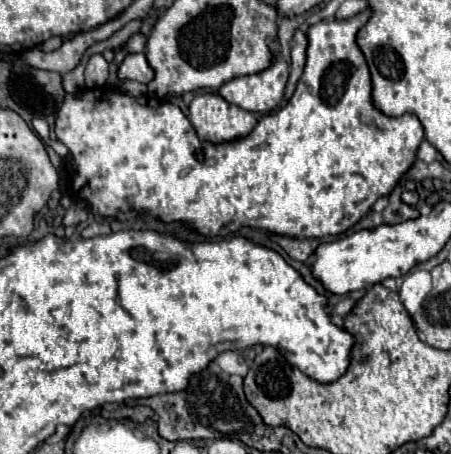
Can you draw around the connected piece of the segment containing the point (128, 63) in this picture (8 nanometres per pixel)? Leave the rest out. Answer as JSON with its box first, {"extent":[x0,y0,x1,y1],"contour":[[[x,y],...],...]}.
{"extent":[116,54,154,86],"contour":[[[126,54],[126,58],[122,60],[116,76],[118,76],[118,86],[122,86],[126,80],[136,80],[136,82],[146,84],[154,78],[154,72],[148,66],[144,54]]]}

